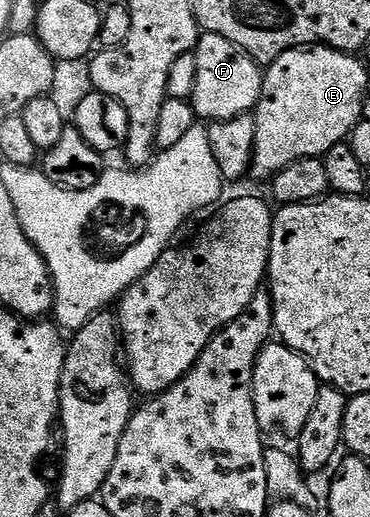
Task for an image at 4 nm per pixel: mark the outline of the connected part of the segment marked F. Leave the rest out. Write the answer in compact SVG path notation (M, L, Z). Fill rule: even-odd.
M202 34L197 40L195 54L197 77L191 102L198 120L234 119L240 115L250 114L261 102L262 68L247 52L227 41L227 37Z

